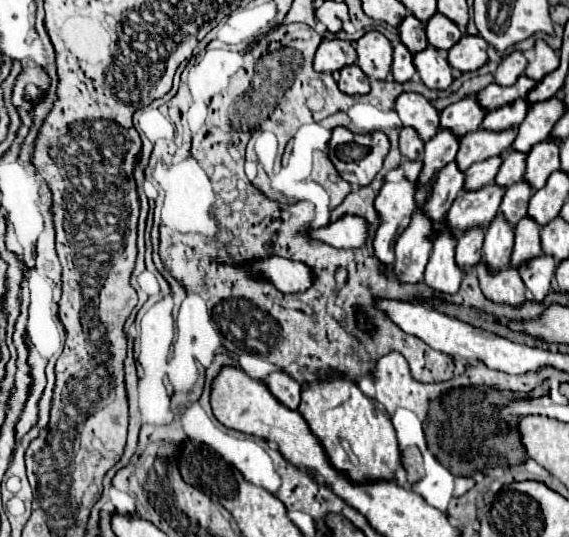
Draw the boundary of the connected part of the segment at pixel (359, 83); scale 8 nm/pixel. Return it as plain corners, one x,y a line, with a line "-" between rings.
355,64
355,66
345,66
341,70
341,78
339,78
339,90
345,94
367,94
369,92
369,78
363,74
363,70

